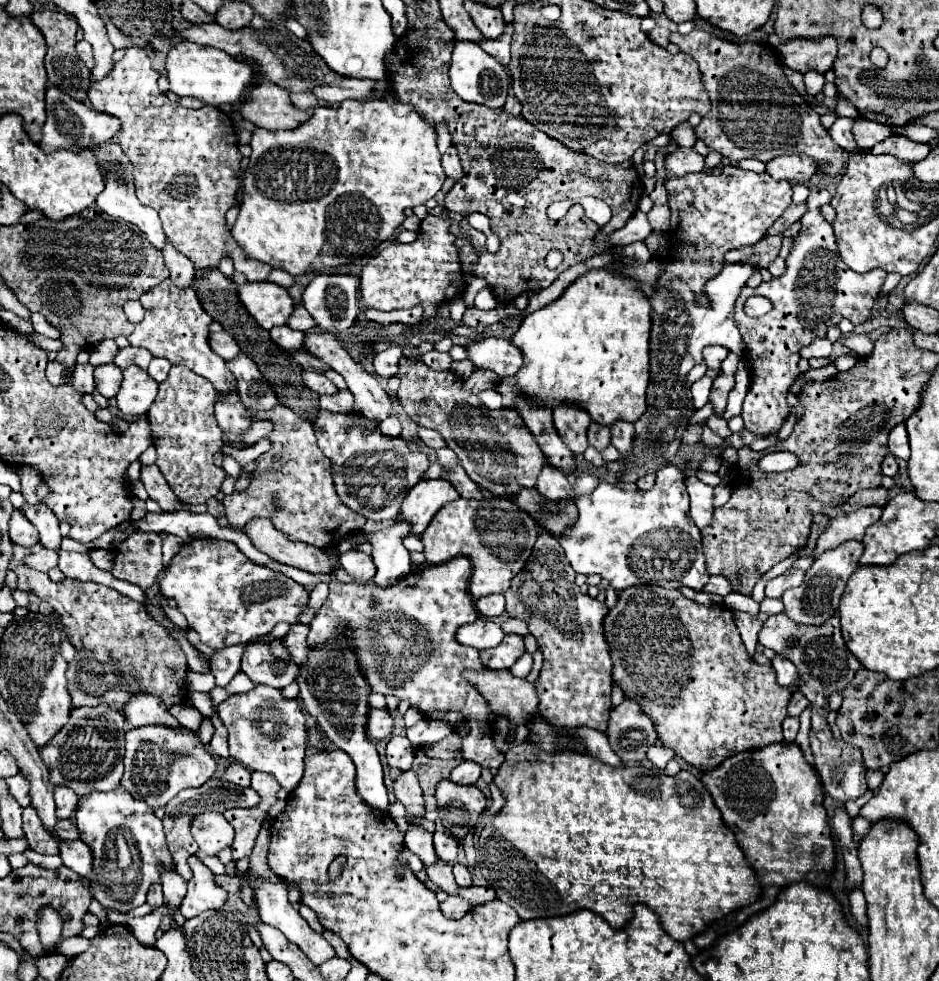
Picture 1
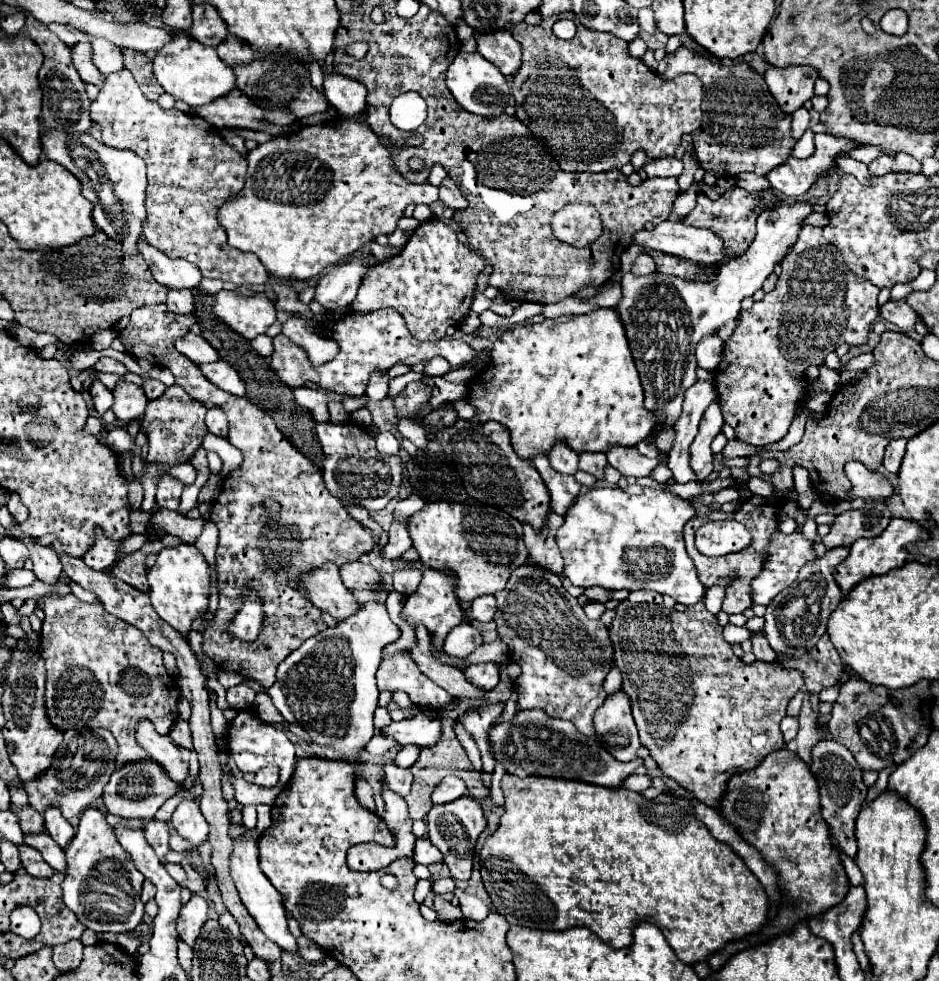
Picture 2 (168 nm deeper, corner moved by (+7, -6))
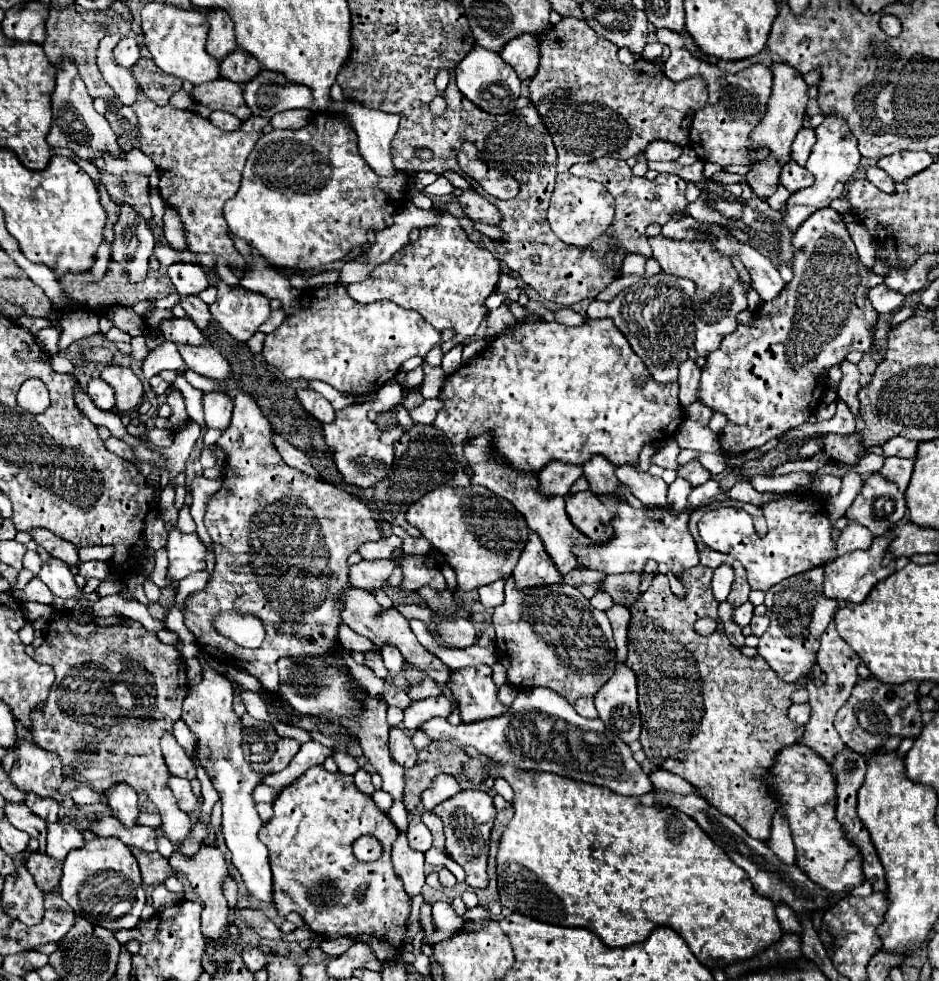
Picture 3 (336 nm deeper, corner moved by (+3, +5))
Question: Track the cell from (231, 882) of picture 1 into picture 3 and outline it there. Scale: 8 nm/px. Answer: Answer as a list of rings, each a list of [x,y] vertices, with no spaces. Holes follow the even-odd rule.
[[[130,848],[130,852],[138,860],[144,884],[156,886],[156,884],[164,882],[168,876],[174,874],[174,870],[170,868],[168,860],[164,856],[160,856],[158,852],[144,852],[140,848]]]

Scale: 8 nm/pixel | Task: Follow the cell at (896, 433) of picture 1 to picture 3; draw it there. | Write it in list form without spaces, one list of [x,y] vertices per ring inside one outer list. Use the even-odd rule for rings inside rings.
[[[894,436],[888,442],[882,444],[884,456],[898,456],[898,458],[916,458],[916,450],[918,450],[918,442],[906,440],[902,436]]]

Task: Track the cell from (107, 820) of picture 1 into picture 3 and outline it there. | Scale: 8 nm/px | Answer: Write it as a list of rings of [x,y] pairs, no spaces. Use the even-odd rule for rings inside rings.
[[[94,836],[80,850],[72,850],[64,860],[60,894],[78,916],[112,932],[136,928],[146,904],[138,862],[128,846],[120,844],[116,838]]]

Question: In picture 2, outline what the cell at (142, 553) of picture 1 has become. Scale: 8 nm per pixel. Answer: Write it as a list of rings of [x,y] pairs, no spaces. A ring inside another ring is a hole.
[[[156,539],[156,541],[146,541],[146,543],[142,545],[142,549],[118,557],[118,561],[116,561],[114,567],[112,567],[112,573],[114,573],[118,579],[126,581],[128,585],[132,585],[132,587],[136,587],[136,589],[148,591],[146,557],[160,553],[162,549],[164,549],[164,547],[162,547],[162,543],[160,543],[158,539]]]

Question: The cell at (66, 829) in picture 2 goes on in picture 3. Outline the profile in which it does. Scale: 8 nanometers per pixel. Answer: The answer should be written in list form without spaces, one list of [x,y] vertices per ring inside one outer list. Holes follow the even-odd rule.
[[[60,820],[56,824],[48,824],[48,848],[46,854],[54,860],[64,860],[70,850],[84,846],[84,838],[80,830],[74,828],[70,820]]]

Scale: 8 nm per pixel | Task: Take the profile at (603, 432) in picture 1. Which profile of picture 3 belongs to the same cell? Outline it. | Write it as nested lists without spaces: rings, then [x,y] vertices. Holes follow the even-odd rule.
[[[594,456],[584,464],[584,478],[588,480],[588,490],[596,496],[620,496],[620,482],[614,474],[614,466],[604,456]]]

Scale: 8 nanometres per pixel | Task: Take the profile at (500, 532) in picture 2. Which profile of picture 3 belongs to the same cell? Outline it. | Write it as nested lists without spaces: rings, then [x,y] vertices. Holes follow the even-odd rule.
[[[444,486],[432,490],[408,508],[406,520],[444,554],[458,576],[458,588],[464,592],[508,578],[528,540],[524,516],[508,500],[492,494],[484,486],[468,486],[464,490]]]

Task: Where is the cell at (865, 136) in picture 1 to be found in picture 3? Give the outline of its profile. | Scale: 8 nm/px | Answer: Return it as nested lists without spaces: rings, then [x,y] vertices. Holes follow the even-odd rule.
[[[788,162],[788,164],[782,168],[780,184],[786,186],[790,194],[794,194],[794,192],[798,192],[798,190],[802,190],[802,188],[812,186],[812,182],[814,182],[812,174],[810,174],[806,168],[798,166],[796,162]]]

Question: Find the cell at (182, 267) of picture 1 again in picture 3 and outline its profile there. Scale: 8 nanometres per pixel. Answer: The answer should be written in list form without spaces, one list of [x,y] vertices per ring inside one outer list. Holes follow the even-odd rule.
[[[196,296],[182,298],[180,304],[182,304],[182,308],[186,310],[188,318],[190,318],[200,330],[206,330],[206,326],[208,326],[210,320],[212,320],[212,314],[210,314],[210,310],[208,310],[208,304],[204,304],[204,302],[202,302],[200,298],[196,298]]]

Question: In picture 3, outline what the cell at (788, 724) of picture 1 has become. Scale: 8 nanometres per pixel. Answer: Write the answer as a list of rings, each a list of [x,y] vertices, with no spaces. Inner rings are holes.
[[[792,704],[788,716],[790,716],[790,720],[794,720],[794,722],[798,722],[798,724],[804,726],[804,724],[808,724],[808,720],[810,720],[810,706],[808,706],[808,704],[802,704],[802,706]]]

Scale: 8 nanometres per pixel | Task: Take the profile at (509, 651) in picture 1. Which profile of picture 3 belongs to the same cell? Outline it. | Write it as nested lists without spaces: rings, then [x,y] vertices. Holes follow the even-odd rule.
[[[468,666],[468,668],[462,668],[462,670],[452,670],[452,678],[448,680],[448,688],[452,690],[452,696],[458,702],[460,720],[464,724],[488,720],[488,718],[506,714],[506,710],[508,710],[508,706],[500,704],[498,698],[496,698],[498,688],[492,682],[492,668],[490,666]]]

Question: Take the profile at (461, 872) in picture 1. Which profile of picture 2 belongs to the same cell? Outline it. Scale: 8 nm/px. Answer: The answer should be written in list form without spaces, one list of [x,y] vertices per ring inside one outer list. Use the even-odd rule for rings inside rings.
[[[440,877],[432,883],[432,891],[440,893],[440,895],[454,893],[454,889],[456,889],[456,879],[452,879],[452,877]]]

